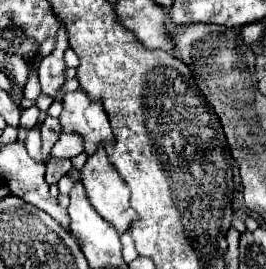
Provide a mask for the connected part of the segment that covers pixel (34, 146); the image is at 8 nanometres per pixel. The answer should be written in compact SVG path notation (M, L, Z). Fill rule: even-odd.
M20 128L18 140L26 144L28 154L30 154L34 160L42 162L42 160L40 160L40 158L42 158L42 152L40 152L40 132L38 132L38 130L24 130L24 128Z

